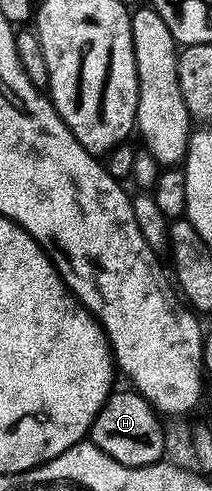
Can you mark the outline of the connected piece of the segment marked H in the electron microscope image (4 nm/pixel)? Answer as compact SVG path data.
M114 391L90 424L88 437L96 447L100 447L100 451L104 451L104 455L116 459L116 463L124 467L139 469L145 465L156 465L163 460L165 451L164 425L158 420L159 414L139 393Z

